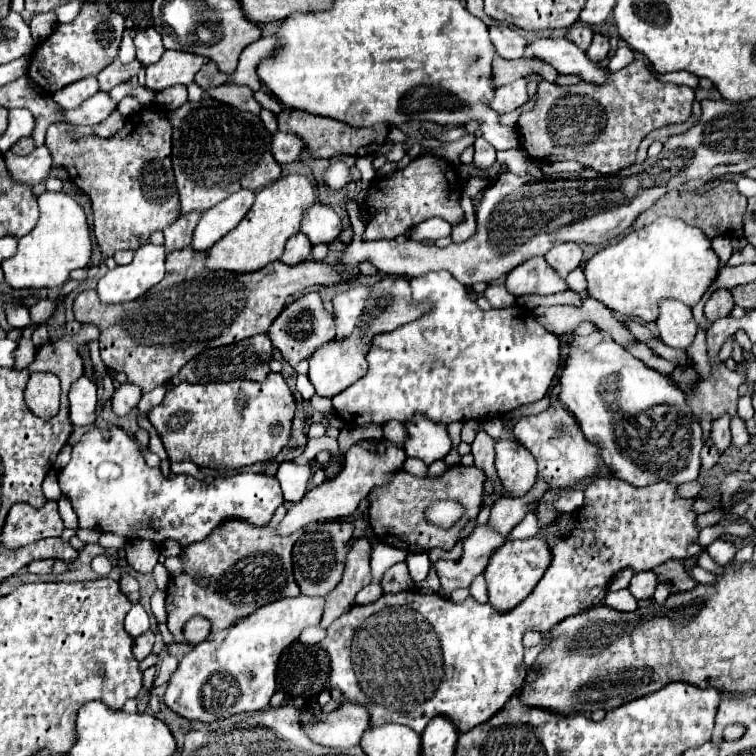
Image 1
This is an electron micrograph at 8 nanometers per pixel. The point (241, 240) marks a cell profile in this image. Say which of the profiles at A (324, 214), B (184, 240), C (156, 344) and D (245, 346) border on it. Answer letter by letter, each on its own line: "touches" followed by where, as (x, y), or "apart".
A: touches (304, 214)
B: apart
C: touches (235, 271)
D: apart

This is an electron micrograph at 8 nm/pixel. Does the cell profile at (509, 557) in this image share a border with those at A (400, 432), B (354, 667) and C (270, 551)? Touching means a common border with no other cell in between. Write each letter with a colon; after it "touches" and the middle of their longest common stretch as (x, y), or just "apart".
A: apart
B: touches (535, 585)
C: apart

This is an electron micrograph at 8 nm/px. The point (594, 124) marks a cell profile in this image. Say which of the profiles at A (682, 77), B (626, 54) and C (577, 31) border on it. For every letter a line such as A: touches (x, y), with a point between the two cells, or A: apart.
A: touches (672, 83)
B: touches (624, 66)
C: apart

